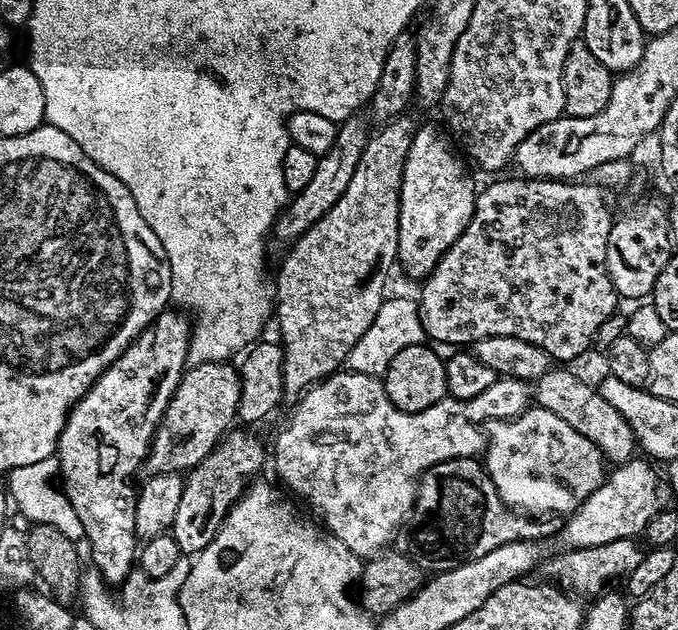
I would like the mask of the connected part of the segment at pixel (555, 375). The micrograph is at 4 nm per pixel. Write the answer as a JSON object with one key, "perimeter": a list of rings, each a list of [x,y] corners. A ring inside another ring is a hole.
{"perimeter":[[[553,366],[535,377],[530,388],[535,403],[550,410],[550,414],[558,414],[558,418],[562,418],[562,422],[567,422],[569,426],[574,426],[578,434],[590,438],[590,442],[598,446],[609,465],[619,466],[633,459],[637,455],[638,445],[632,427],[622,418],[622,414],[618,414],[618,410],[614,410],[614,406],[610,406],[610,402],[606,402],[606,398],[602,398],[599,390],[593,385],[591,388],[582,377],[575,376],[568,368],[571,367]]]}

